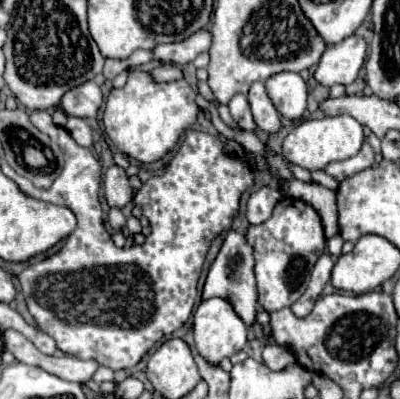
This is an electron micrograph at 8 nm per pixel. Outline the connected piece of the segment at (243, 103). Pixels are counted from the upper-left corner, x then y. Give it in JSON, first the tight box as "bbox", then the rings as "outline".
{"bbox":[228,93,256,131],"outline":[[[236,93],[230,99],[228,107],[230,107],[230,113],[232,113],[232,117],[234,117],[234,121],[238,123],[240,129],[244,129],[244,131],[256,129],[256,123],[254,123],[252,113],[250,113],[250,103],[248,103],[248,97],[244,93]]]}

